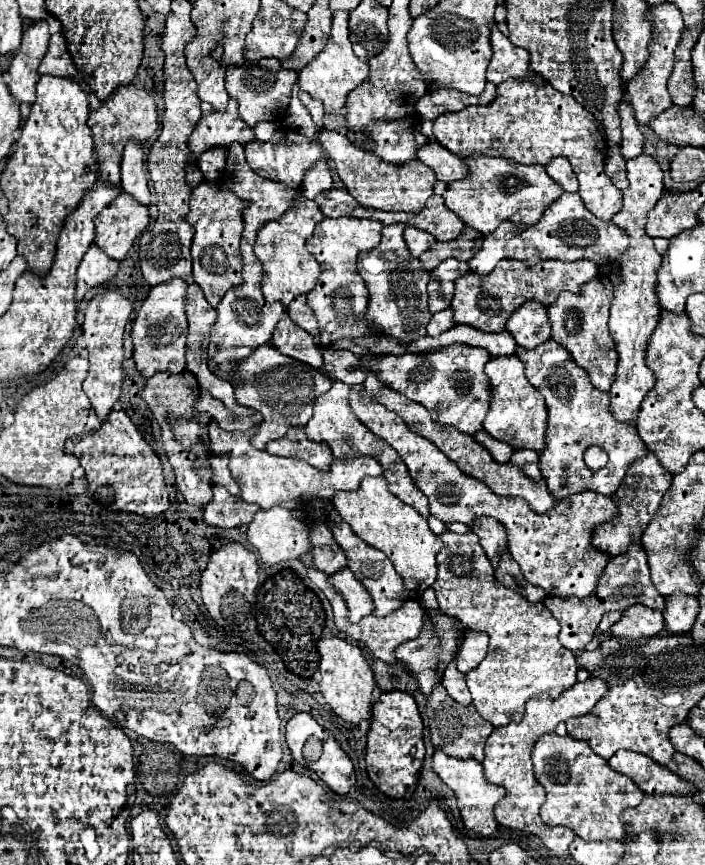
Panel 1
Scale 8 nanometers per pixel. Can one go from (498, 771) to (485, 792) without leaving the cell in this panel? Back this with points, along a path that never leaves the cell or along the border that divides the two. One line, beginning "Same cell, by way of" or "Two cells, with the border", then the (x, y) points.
Two cells, with the border (481, 762), (486, 779), (490, 783), (501, 785), (506, 790), (505, 797), (494, 809), (495, 818), (500, 828)

